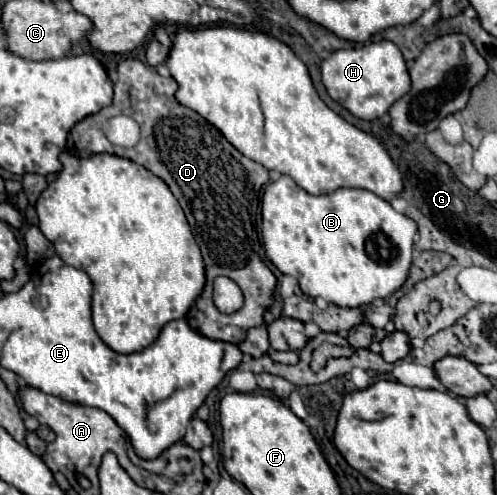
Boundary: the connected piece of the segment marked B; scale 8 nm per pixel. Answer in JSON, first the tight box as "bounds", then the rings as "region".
{"bounds":[261,175,417,307],"region":[[[281,175],[275,183],[267,183],[261,215],[265,255],[273,259],[271,263],[281,273],[293,275],[307,297],[323,297],[339,307],[359,307],[373,299],[389,297],[407,281],[417,223],[407,215],[397,213],[385,199],[371,191],[341,187],[327,195],[311,195],[289,175]]]}

